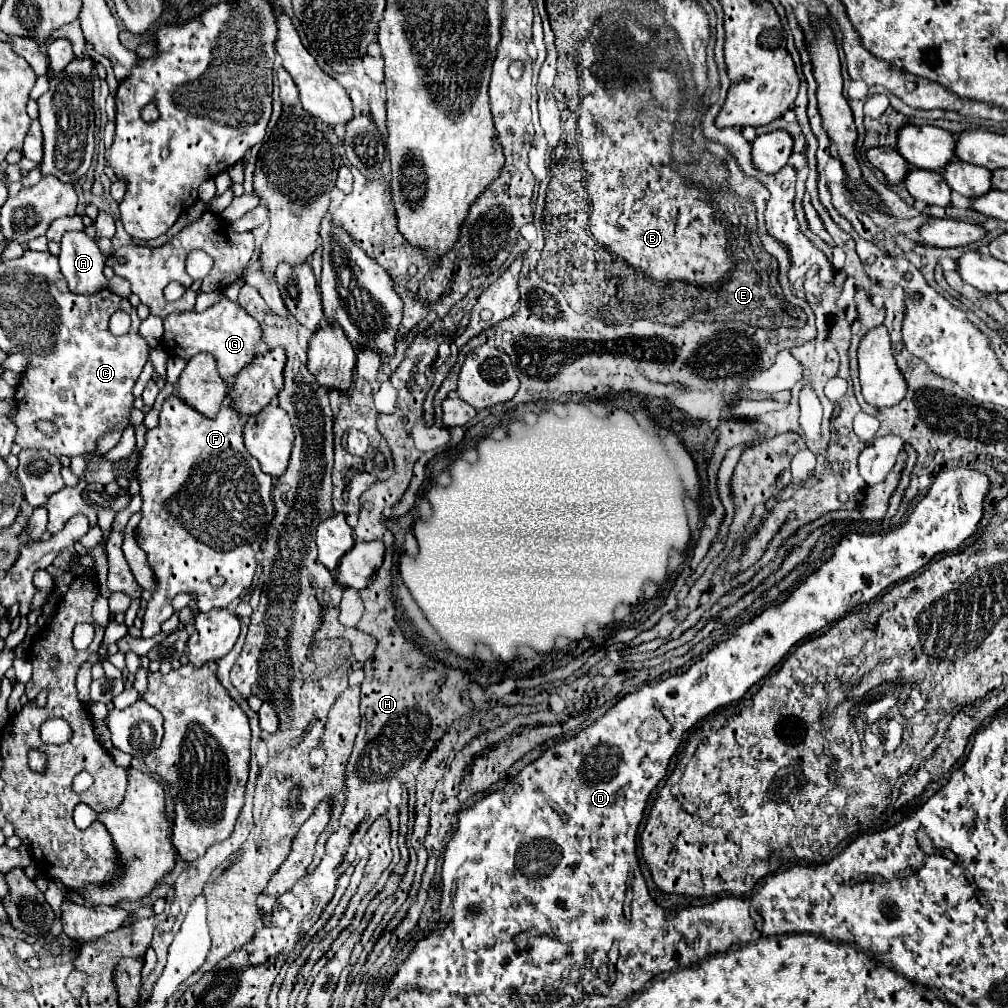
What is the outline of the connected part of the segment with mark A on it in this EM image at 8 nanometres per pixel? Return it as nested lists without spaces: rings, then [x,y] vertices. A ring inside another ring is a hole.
[[[84,230],[62,236],[62,252],[58,258],[60,270],[74,294],[94,294],[108,286],[104,276],[106,256],[98,248],[98,242]]]

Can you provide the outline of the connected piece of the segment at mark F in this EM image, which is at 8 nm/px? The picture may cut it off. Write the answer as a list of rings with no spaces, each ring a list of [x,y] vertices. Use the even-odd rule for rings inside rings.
[[[172,394],[162,404],[158,426],[146,434],[146,446],[138,464],[142,518],[136,526],[136,542],[148,556],[150,568],[156,576],[156,590],[146,606],[142,628],[144,638],[160,632],[160,624],[170,618],[170,602],[176,594],[194,592],[198,596],[200,612],[210,612],[226,608],[252,584],[256,570],[254,554],[266,538],[274,506],[270,504],[272,478],[260,470],[256,458],[246,450],[242,438],[244,424],[244,414],[230,404],[222,406],[216,418],[209,419],[188,406],[180,396]],[[212,576],[222,576],[224,584],[212,586]]]

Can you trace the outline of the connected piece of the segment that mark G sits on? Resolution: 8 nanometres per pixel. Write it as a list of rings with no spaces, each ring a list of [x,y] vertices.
[[[228,298],[218,300],[206,312],[186,312],[186,316],[168,316],[164,320],[164,348],[172,352],[170,356],[192,358],[198,352],[210,352],[216,358],[218,372],[224,380],[234,378],[254,356],[256,346],[262,340],[262,330],[258,322],[248,316],[240,304],[230,302]]]

